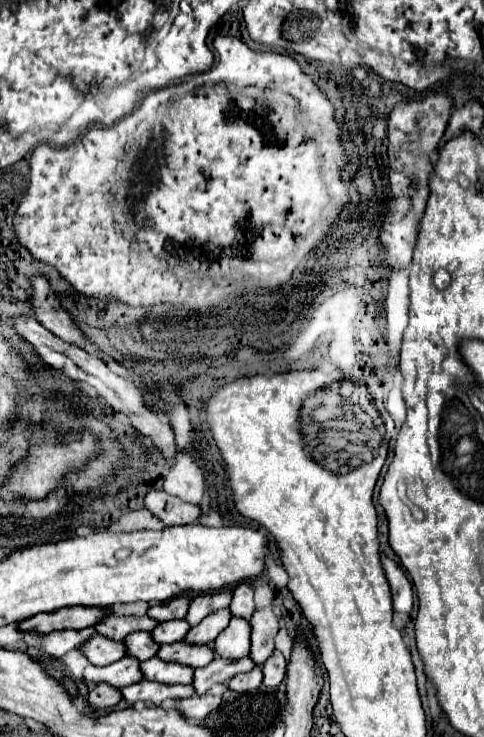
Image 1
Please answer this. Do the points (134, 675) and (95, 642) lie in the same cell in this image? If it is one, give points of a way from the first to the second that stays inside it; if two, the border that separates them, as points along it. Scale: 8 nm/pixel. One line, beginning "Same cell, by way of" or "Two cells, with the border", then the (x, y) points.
Two cells, with the border (90, 665), (99, 667), (108, 666), (108, 664), (113, 664), (114, 662), (121, 660), (122, 658), (124, 658), (124, 656), (127, 655)

